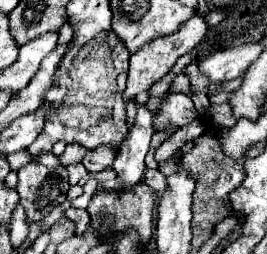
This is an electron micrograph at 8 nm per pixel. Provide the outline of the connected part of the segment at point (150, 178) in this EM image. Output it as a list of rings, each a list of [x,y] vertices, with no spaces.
[[[153,170],[147,172],[147,184],[149,184],[155,192],[159,192],[159,194],[165,192],[165,180],[167,180],[167,178],[165,178],[159,170],[155,170],[155,172],[153,172]]]

